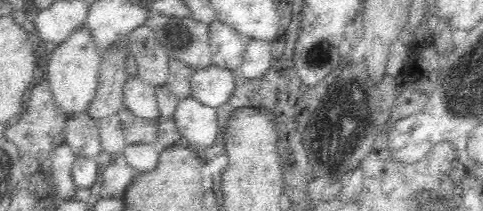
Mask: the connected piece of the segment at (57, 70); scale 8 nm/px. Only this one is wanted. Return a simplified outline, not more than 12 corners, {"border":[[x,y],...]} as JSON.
{"border":[[85,29],[48,48],[49,85],[66,120],[85,115],[100,57]]}

